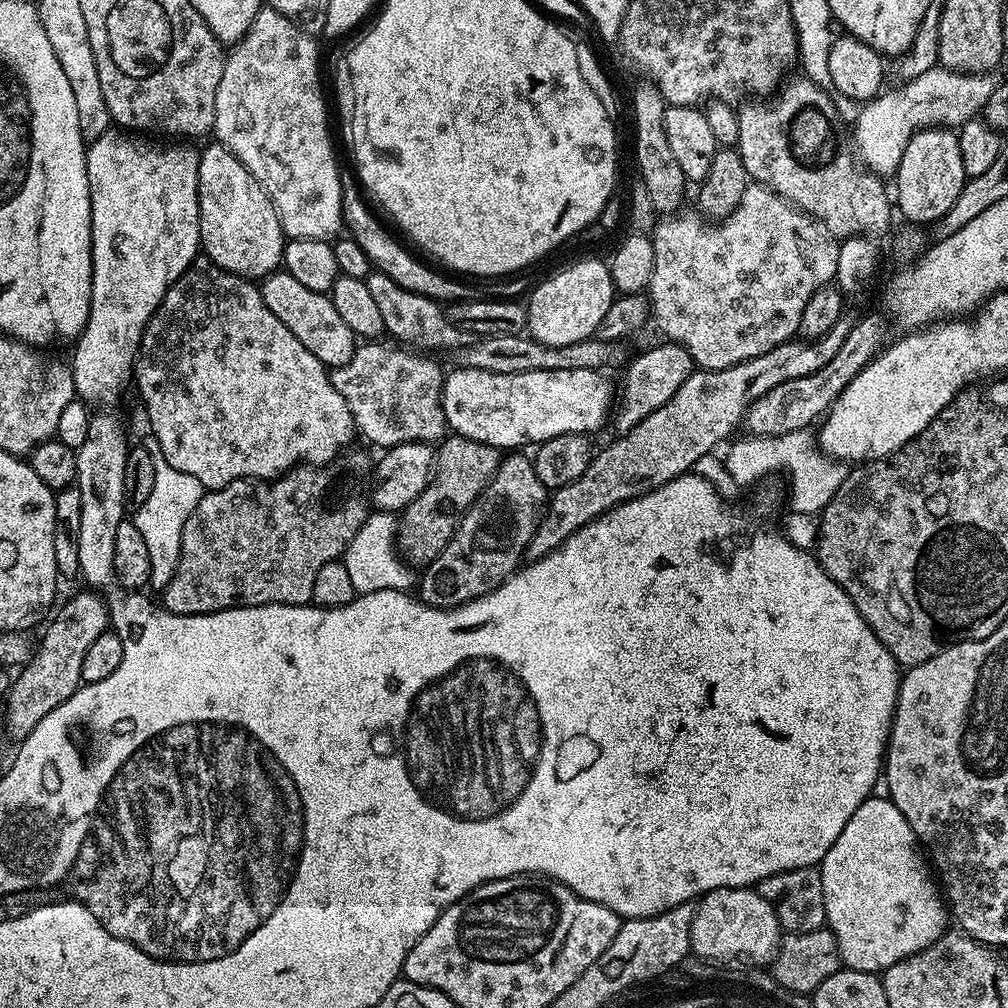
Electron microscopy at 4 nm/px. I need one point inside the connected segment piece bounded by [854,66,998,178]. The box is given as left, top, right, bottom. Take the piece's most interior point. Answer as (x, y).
(942, 98)

